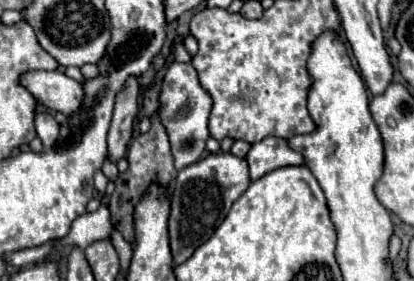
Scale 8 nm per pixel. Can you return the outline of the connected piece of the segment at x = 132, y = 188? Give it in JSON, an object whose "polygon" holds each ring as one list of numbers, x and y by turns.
{"polygon":[[160,111,152,113,150,115,150,131,144,133,144,135,138,135,130,147,128,147,128,163,130,167,120,173,116,177,116,189,110,197,110,213,112,213,112,225,116,231,122,233,122,237,130,243,134,243,134,223,132,223,132,211,134,211,134,205,138,203,138,199,144,195,146,187,152,183,152,181,158,181,162,185,168,185,170,181,176,179,176,169,174,169,174,161,172,161,172,153,170,153,170,141,168,141,168,133,160,121]]}

